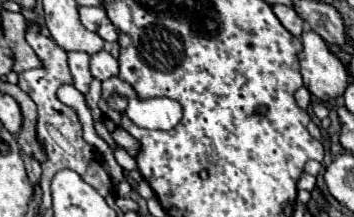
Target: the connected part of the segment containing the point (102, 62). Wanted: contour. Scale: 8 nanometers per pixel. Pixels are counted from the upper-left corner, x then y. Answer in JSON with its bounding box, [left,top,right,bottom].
[91,51,119,81]

